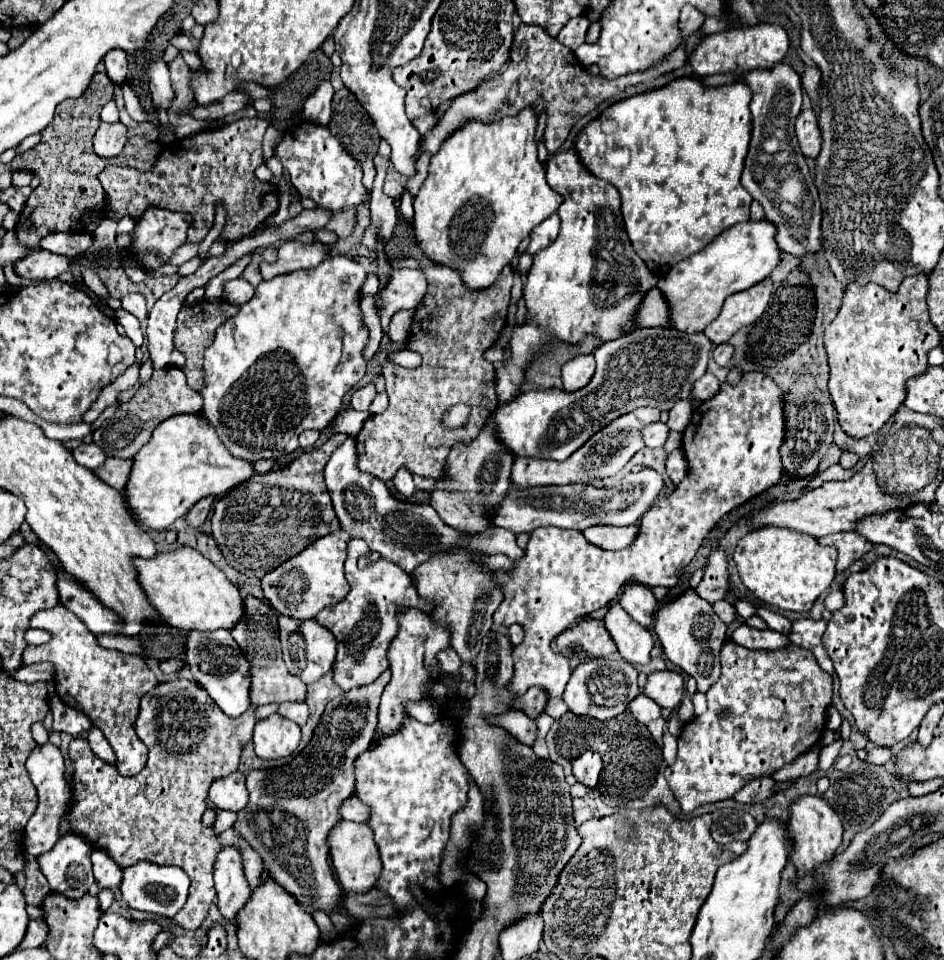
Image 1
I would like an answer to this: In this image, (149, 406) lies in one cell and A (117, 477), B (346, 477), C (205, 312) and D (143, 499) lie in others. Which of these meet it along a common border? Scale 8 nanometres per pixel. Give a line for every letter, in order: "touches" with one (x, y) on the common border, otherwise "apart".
A: touches (120, 457)
B: apart
C: touches (187, 382)
D: touches (161, 422)

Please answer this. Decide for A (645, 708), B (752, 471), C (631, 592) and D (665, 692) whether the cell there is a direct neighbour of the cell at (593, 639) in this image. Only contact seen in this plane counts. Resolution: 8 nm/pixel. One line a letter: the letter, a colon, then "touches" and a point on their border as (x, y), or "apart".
A: apart
B: touches (566, 627)
C: apart
D: apart

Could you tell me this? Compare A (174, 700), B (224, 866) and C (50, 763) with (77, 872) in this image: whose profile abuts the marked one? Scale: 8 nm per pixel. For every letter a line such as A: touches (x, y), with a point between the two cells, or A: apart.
A: touches (80, 836)
B: apart
C: touches (48, 850)

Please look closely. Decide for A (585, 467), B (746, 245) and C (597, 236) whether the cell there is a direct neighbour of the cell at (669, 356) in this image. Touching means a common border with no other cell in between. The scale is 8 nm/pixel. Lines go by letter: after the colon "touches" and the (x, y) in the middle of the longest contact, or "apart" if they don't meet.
A: touches (590, 435)
B: touches (684, 331)
C: touches (618, 337)

